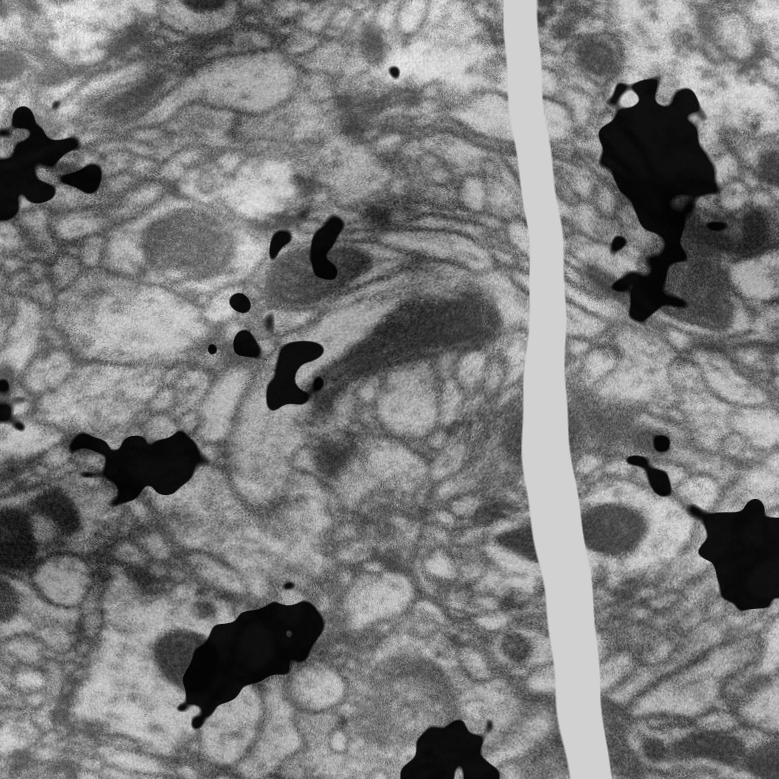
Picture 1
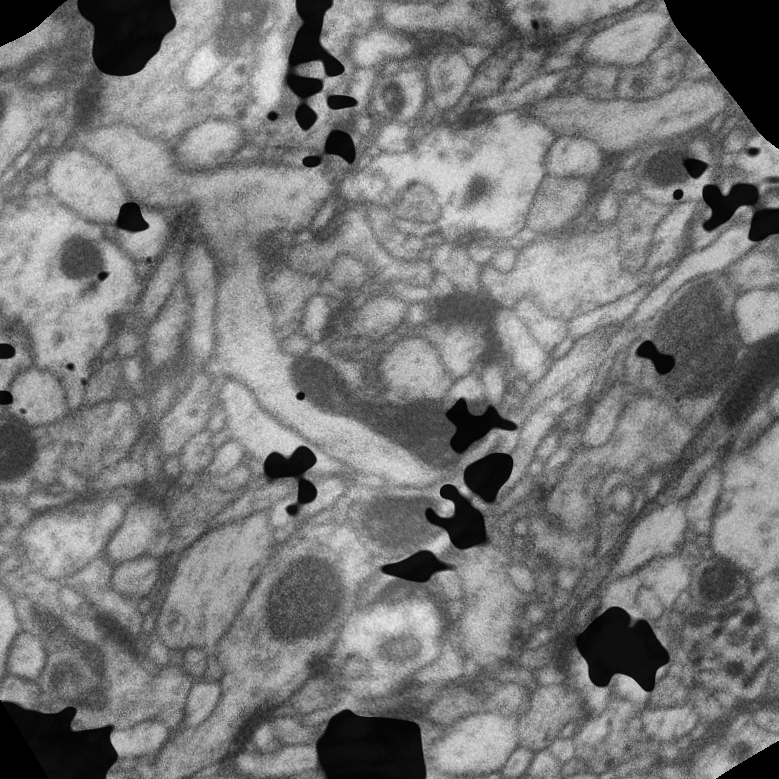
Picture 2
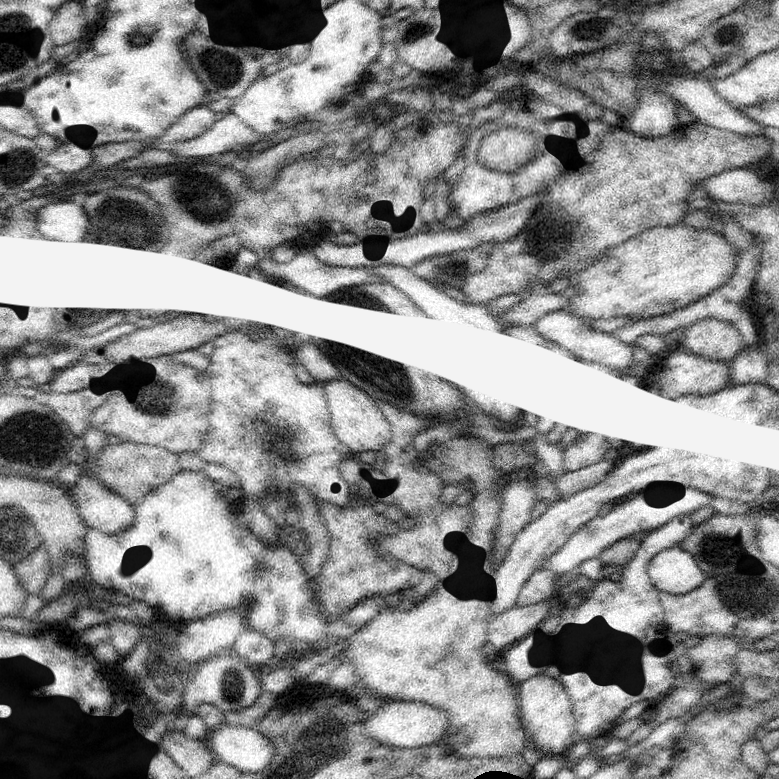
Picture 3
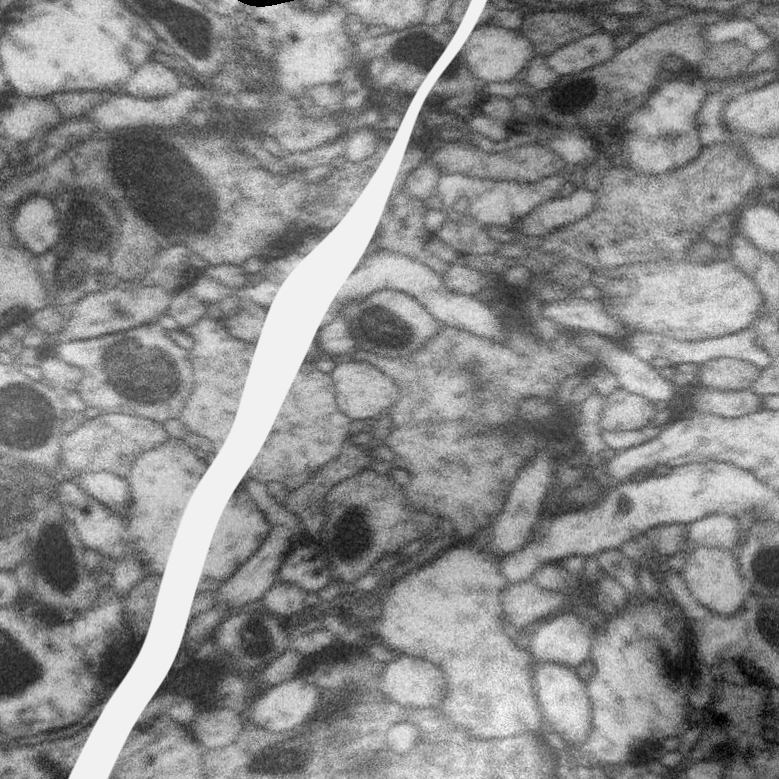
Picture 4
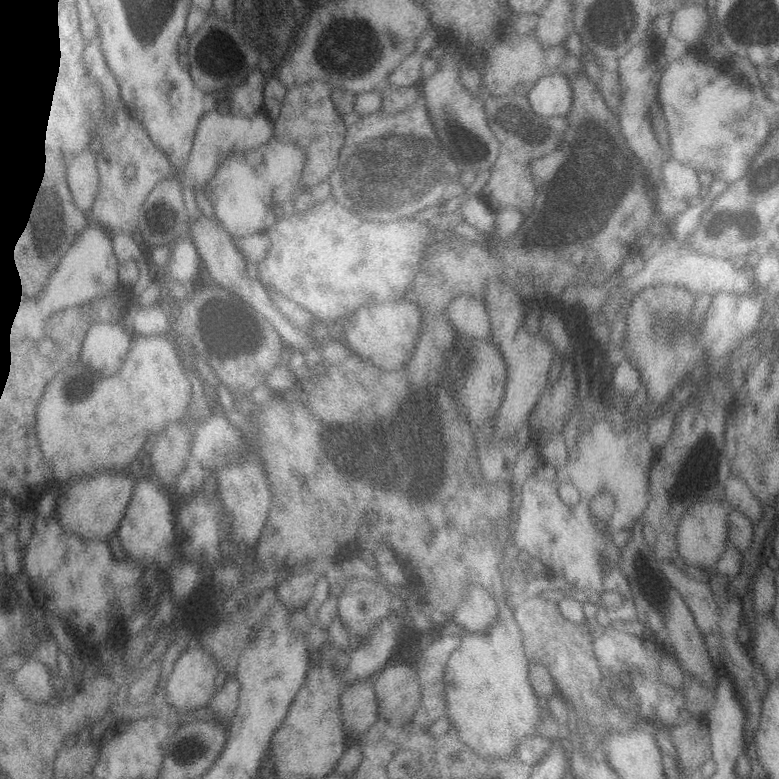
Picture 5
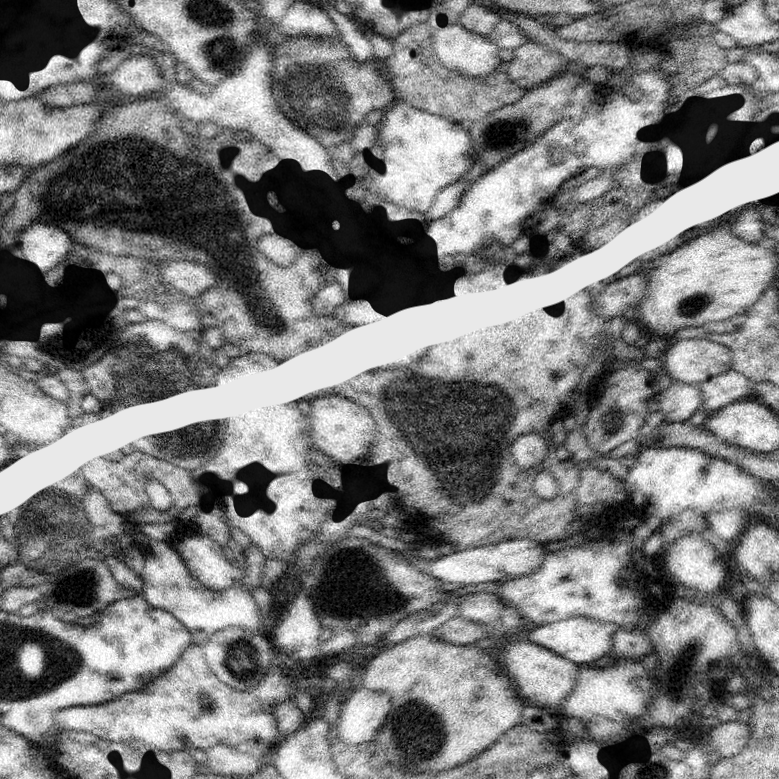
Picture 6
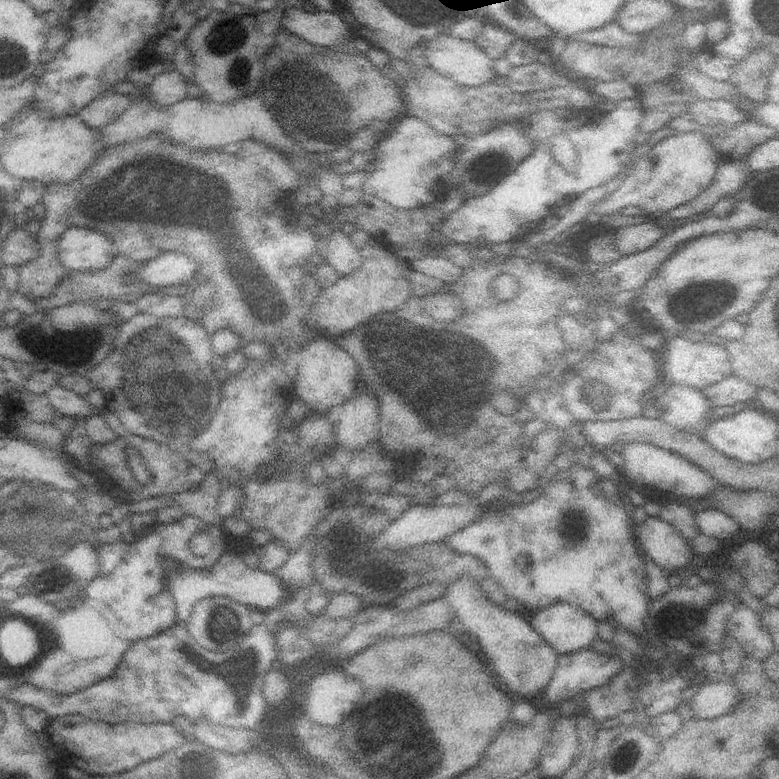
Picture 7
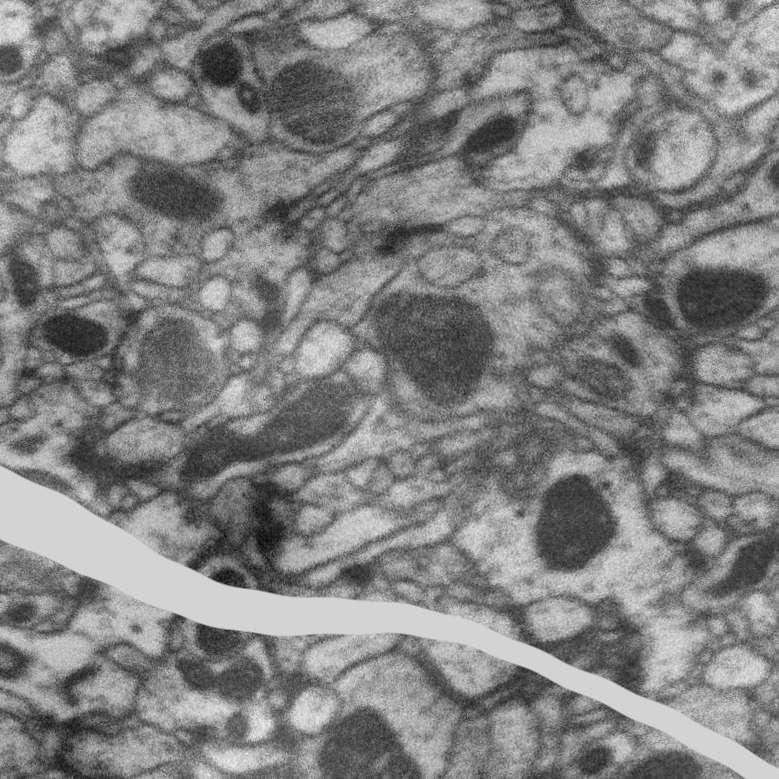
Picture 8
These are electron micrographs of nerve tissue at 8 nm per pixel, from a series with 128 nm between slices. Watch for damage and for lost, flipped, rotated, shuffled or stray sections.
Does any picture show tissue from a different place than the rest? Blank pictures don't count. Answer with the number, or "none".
none

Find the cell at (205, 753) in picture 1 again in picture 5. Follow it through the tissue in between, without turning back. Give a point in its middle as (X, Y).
(94, 507)

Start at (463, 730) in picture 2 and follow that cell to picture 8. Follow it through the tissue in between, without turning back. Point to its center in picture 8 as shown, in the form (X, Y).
(454, 7)

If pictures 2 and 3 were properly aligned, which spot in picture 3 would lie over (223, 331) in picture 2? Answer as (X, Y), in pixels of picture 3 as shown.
(502, 549)

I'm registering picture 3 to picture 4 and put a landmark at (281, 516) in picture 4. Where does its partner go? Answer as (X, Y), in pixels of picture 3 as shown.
(272, 552)

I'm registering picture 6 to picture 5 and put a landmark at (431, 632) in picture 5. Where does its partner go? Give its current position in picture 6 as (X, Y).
(632, 347)

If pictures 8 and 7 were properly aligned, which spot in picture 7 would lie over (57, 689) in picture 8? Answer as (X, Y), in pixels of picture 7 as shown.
(62, 676)

